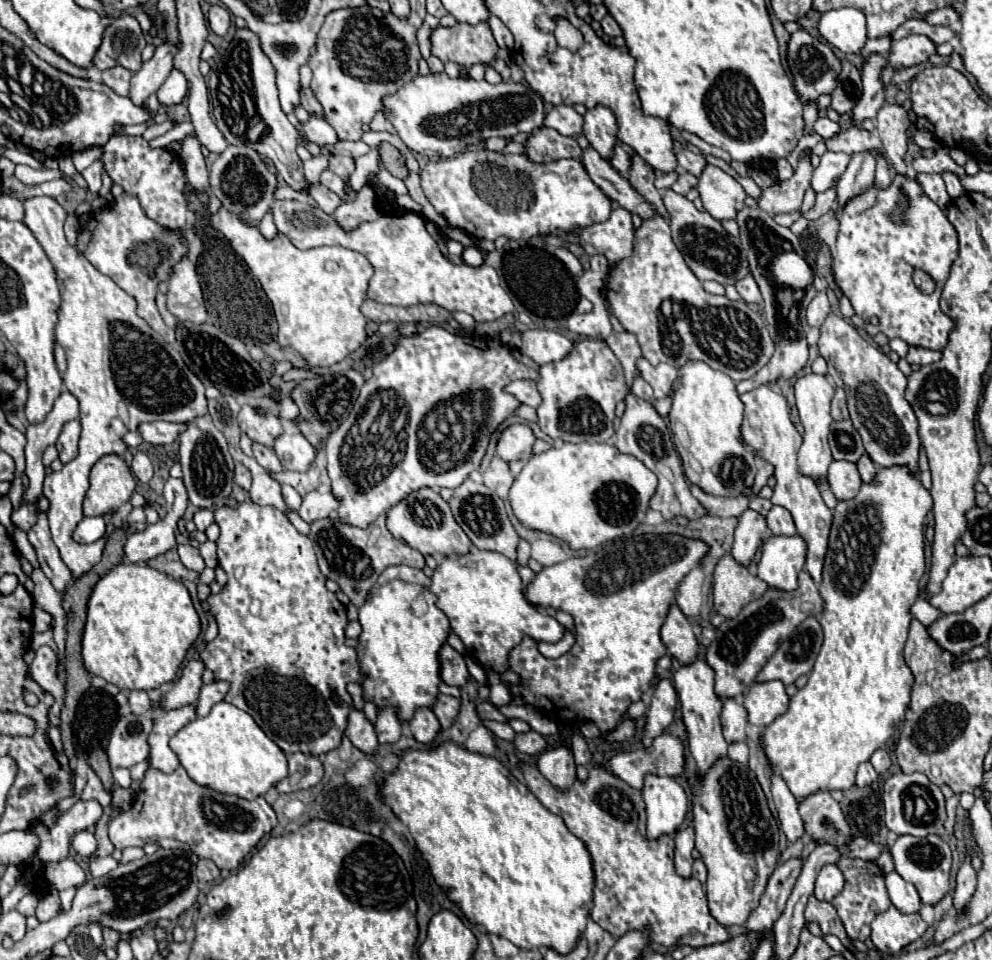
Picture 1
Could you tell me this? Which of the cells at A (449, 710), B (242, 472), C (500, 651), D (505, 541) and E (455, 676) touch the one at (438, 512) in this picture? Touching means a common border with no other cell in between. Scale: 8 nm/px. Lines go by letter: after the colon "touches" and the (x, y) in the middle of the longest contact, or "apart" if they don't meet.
A: apart
B: apart
C: touches (455, 554)
D: touches (458, 523)
E: apart

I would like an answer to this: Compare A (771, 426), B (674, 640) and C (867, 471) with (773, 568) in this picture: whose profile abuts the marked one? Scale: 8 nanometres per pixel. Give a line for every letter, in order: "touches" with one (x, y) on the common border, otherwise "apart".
A: touches (806, 547)
B: apart
C: apart

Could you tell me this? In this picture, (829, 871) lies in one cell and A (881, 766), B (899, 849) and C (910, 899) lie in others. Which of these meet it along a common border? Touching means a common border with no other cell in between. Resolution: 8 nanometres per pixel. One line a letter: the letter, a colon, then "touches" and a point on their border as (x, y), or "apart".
A: apart
B: apart
C: apart

